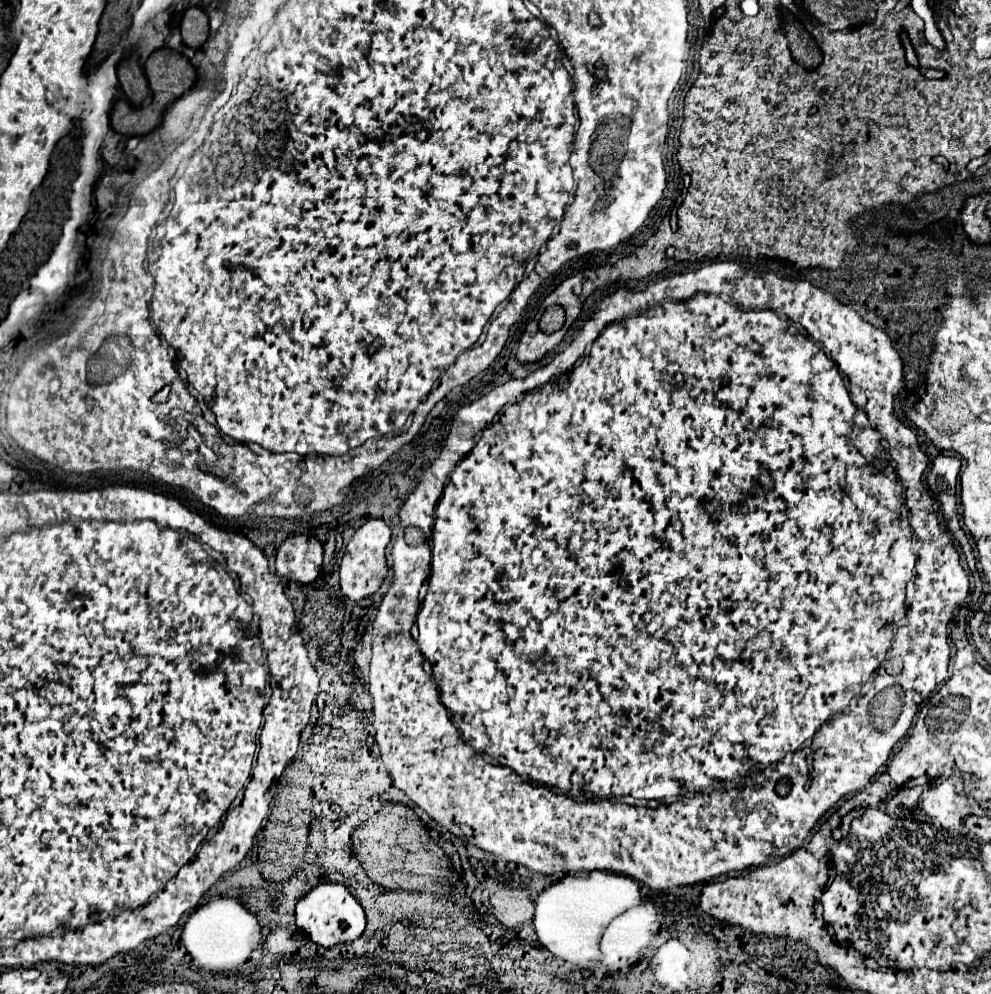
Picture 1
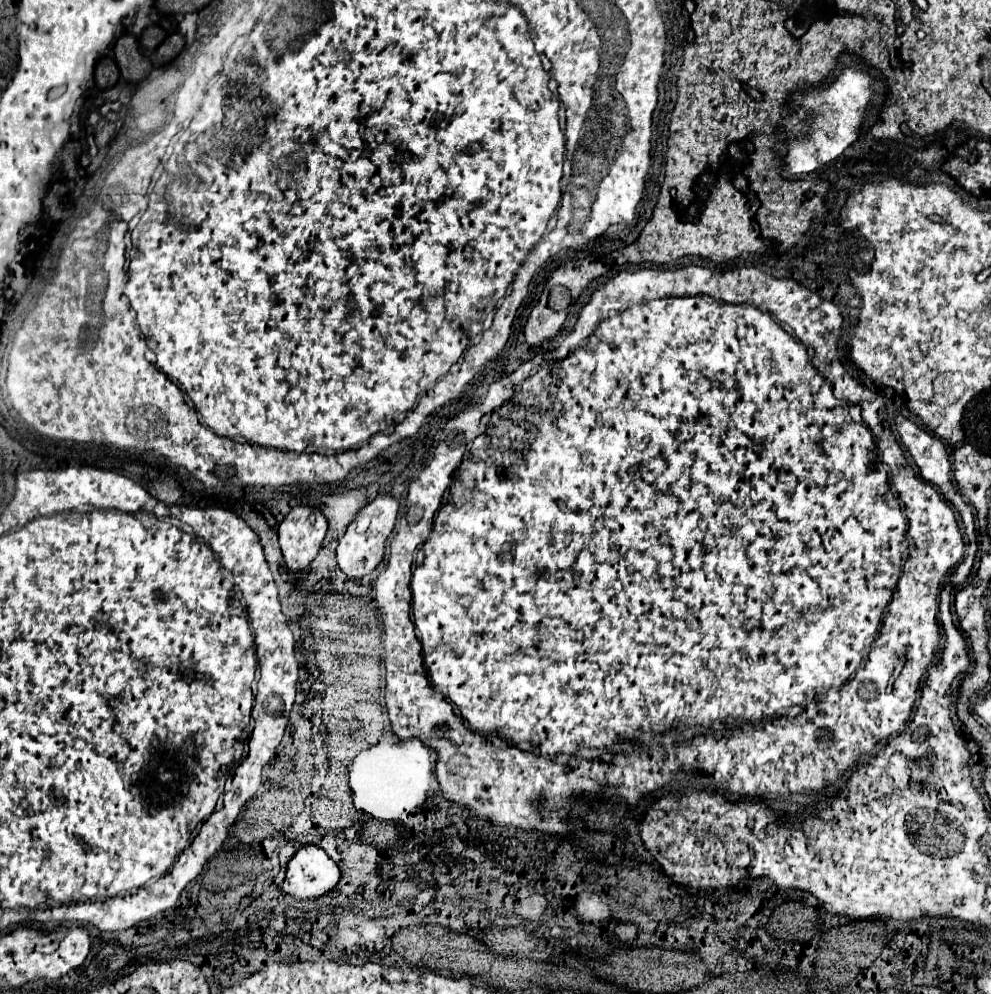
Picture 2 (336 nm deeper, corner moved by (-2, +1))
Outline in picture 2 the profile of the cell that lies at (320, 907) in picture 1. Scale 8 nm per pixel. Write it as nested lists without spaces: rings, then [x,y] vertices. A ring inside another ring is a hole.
[[[314,843],[300,847],[288,861],[282,891],[296,899],[316,899],[340,881],[338,865]]]

